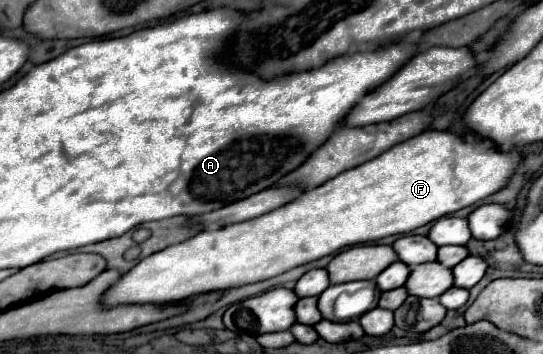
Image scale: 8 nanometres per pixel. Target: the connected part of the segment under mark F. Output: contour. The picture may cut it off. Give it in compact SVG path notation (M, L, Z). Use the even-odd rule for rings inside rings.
M425 130L423 134L401 142L399 146L393 146L381 156L369 160L367 164L351 168L327 180L319 188L305 190L295 202L289 202L279 210L219 230L199 232L187 242L175 244L167 250L143 258L135 268L123 274L121 280L111 286L111 290L107 290L107 298L103 298L103 302L107 302L107 306L115 306L115 302L179 302L195 294L225 290L273 278L295 266L319 260L327 254L335 254L353 244L381 240L391 234L407 234L391 230L415 230L441 216L453 214L461 208L473 206L489 198L491 194L503 190L509 184L521 160L523 156L519 152L503 152L499 148L493 148L493 142L485 138L463 138L447 130Z

